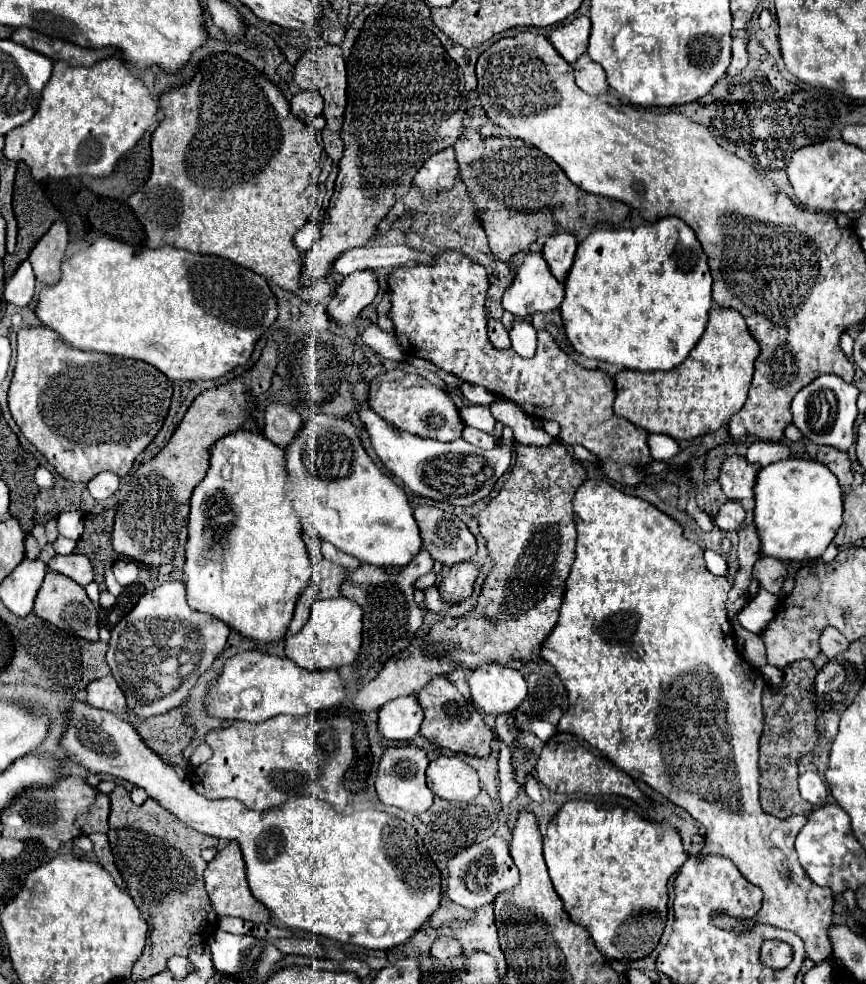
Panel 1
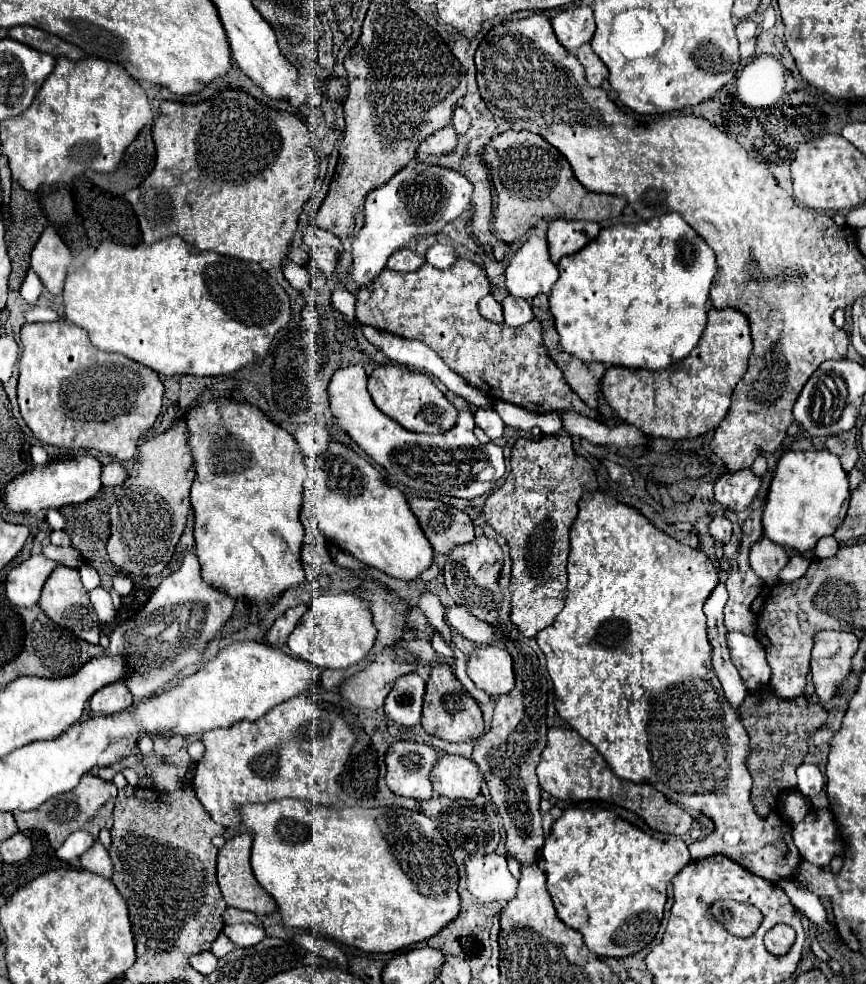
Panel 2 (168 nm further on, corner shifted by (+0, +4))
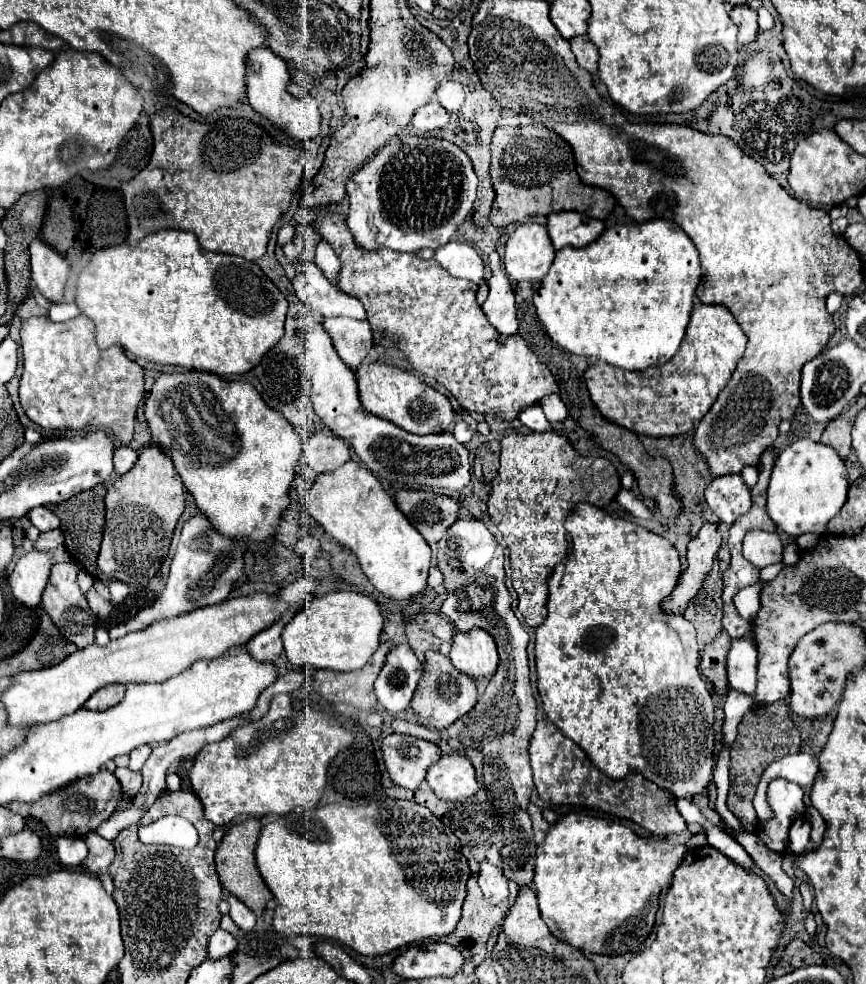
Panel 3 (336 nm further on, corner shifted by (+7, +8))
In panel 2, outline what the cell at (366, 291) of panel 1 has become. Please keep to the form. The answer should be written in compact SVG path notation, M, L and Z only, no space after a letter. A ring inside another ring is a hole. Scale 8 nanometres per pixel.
M418 159L406 165L388 183L374 189L366 197L366 223L352 243L352 281L358 287L372 287L374 279L380 275L394 251L398 251L406 243L414 243L416 237L440 233L446 223L456 219L468 207L470 195L472 183L456 171L442 169L438 165L426 165Z

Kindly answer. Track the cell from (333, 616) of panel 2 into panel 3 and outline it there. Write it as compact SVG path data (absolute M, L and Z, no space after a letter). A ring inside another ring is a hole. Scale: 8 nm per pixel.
M335 591L323 597L315 597L285 625L283 647L287 659L295 665L313 665L317 669L333 671L357 671L375 653L381 629L383 617L375 599L355 591Z

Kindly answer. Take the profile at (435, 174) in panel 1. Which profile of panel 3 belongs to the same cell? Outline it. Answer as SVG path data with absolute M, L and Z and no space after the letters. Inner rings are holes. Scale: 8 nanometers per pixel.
M431 101L423 107L419 107L415 111L415 117L417 119L411 119L411 125L419 133L431 133L435 129L445 127L445 123L449 123L449 113L437 101Z

